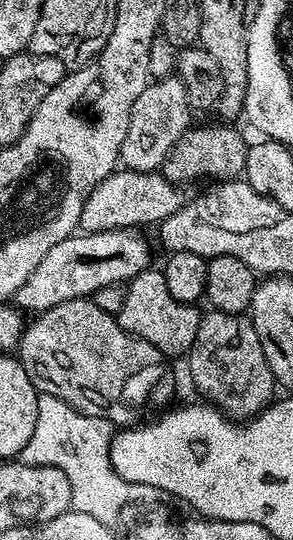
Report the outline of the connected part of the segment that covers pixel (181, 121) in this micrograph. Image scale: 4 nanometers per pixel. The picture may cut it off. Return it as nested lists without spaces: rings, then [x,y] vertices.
[[[176,75],[149,82],[132,105],[128,134],[121,144],[120,159],[123,166],[145,173],[157,172],[167,157],[168,151],[191,126],[190,116],[192,116],[192,110],[187,91]]]

